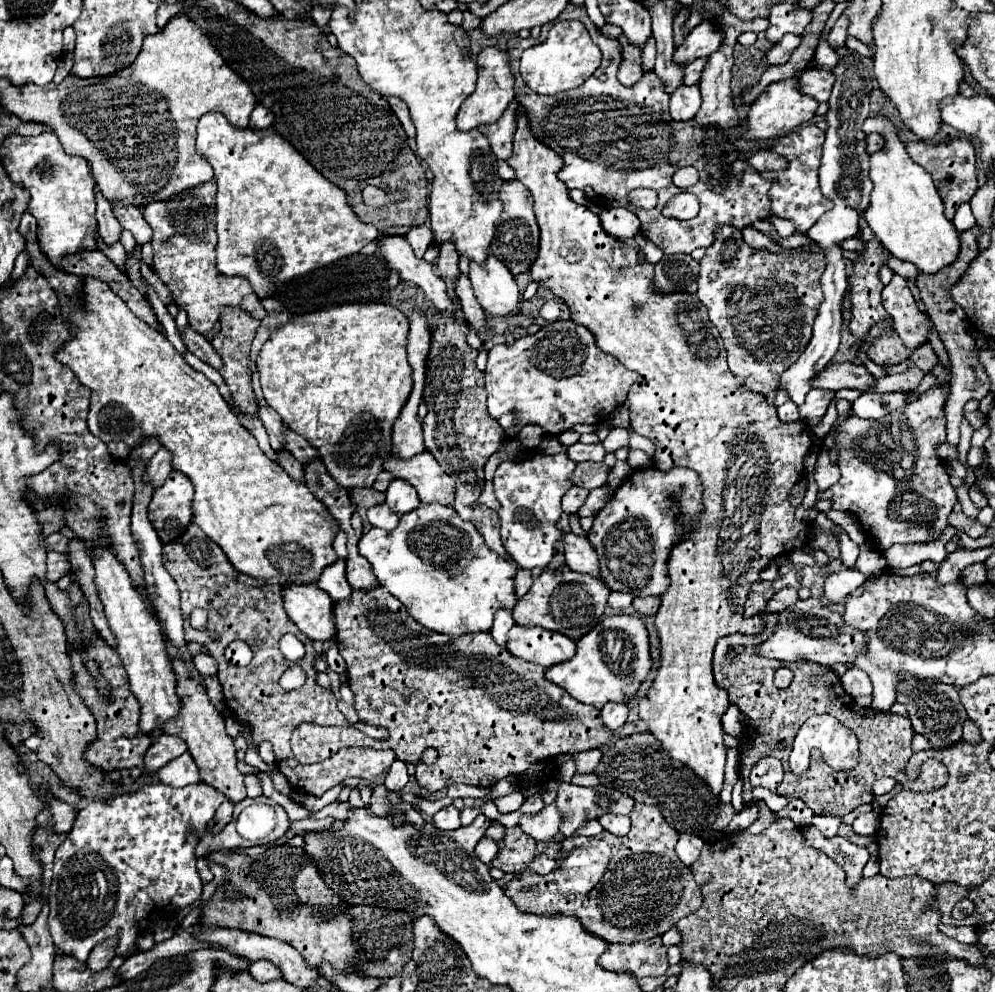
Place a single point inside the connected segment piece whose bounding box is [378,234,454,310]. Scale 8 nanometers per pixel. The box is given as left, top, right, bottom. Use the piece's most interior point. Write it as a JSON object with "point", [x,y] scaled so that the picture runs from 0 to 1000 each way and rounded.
{"point":[398,253]}

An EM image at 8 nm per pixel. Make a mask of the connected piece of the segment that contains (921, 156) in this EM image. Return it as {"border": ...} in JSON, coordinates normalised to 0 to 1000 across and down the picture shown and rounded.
{"border":[[[957,141],[957,143],[947,143],[947,145],[931,145],[931,143],[915,143],[911,145],[911,151],[915,155],[915,159],[925,165],[939,181],[943,194],[945,194],[945,200],[949,204],[949,218],[953,222],[959,220],[959,214],[961,210],[975,202],[983,190],[983,181],[981,181],[981,155],[979,155],[979,149],[973,141]]]}

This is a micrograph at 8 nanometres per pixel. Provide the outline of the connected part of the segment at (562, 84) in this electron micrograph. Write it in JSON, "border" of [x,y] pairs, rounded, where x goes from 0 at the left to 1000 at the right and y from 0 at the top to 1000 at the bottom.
{"border":[[[579,20],[559,22],[553,28],[551,38],[545,44],[539,44],[525,52],[523,75],[537,93],[561,95],[565,91],[583,87],[591,77],[597,75],[597,71],[603,67],[604,60],[603,48],[593,40],[593,34],[585,22],[579,22]]]}

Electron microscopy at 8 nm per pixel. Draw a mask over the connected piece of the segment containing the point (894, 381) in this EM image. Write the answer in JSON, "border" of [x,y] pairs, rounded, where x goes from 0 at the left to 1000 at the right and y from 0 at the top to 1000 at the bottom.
{"border":[[[915,371],[907,377],[880,381],[878,389],[872,391],[870,395],[913,395],[913,393],[923,391],[927,381],[929,381],[929,375],[925,371]]]}

